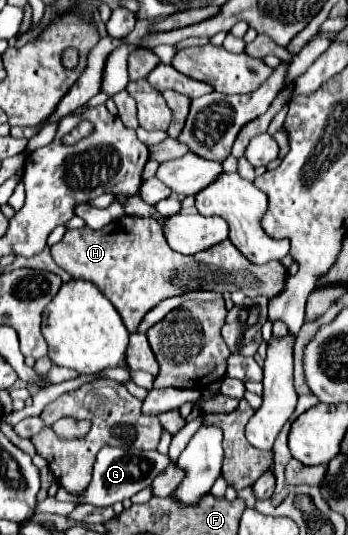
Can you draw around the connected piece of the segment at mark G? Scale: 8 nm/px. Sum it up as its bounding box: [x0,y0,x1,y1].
[56,446,174,506]

